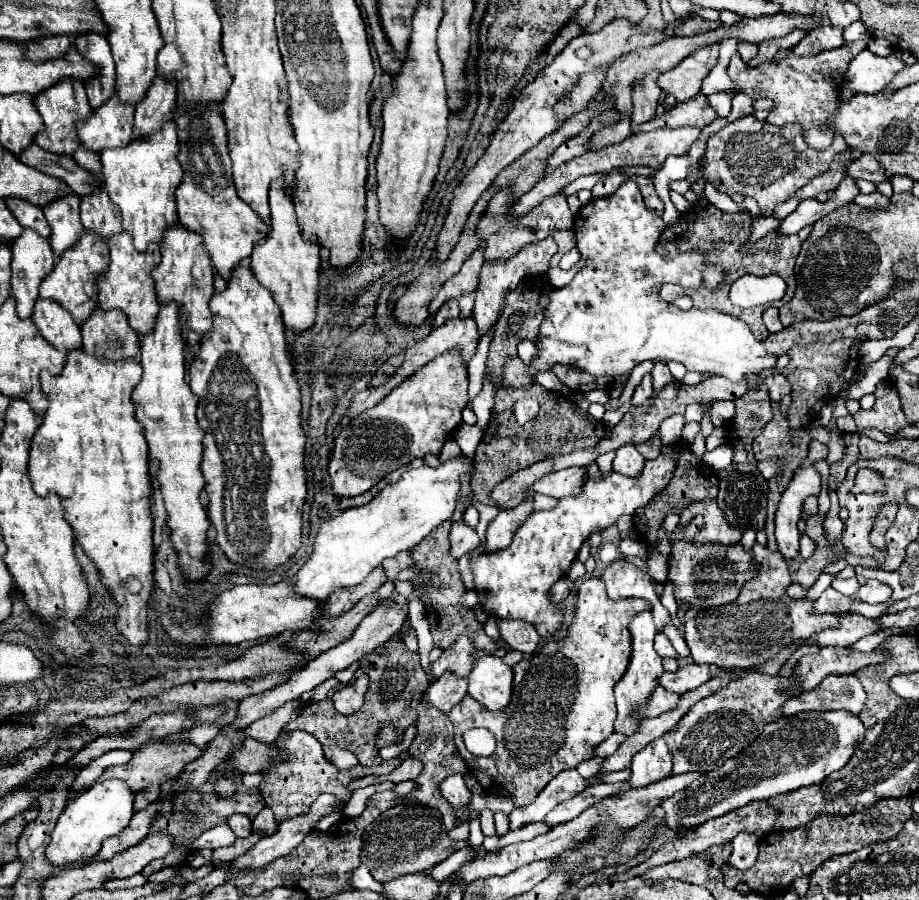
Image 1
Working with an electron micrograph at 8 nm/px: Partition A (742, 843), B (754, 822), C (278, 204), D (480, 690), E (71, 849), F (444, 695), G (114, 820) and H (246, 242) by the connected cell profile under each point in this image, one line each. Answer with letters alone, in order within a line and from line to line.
A
B
C
D
E G
F
H

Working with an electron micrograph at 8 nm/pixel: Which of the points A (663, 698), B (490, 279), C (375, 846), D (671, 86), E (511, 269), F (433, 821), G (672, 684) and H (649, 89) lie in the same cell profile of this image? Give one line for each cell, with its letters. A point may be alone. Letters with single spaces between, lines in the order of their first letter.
A
B E
C F
D
G
H

